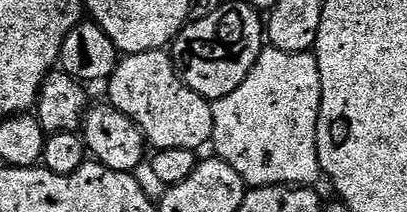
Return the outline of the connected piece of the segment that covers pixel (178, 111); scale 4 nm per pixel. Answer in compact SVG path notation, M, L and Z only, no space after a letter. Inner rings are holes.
M164 49L127 54L108 78L106 88L107 100L143 131L145 142L153 150L200 151L211 142L214 115L210 102L182 80Z

